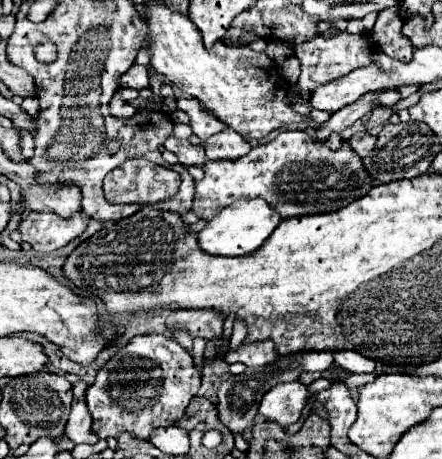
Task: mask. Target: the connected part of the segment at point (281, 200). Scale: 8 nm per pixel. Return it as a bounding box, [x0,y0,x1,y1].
[192,131,372,219]

